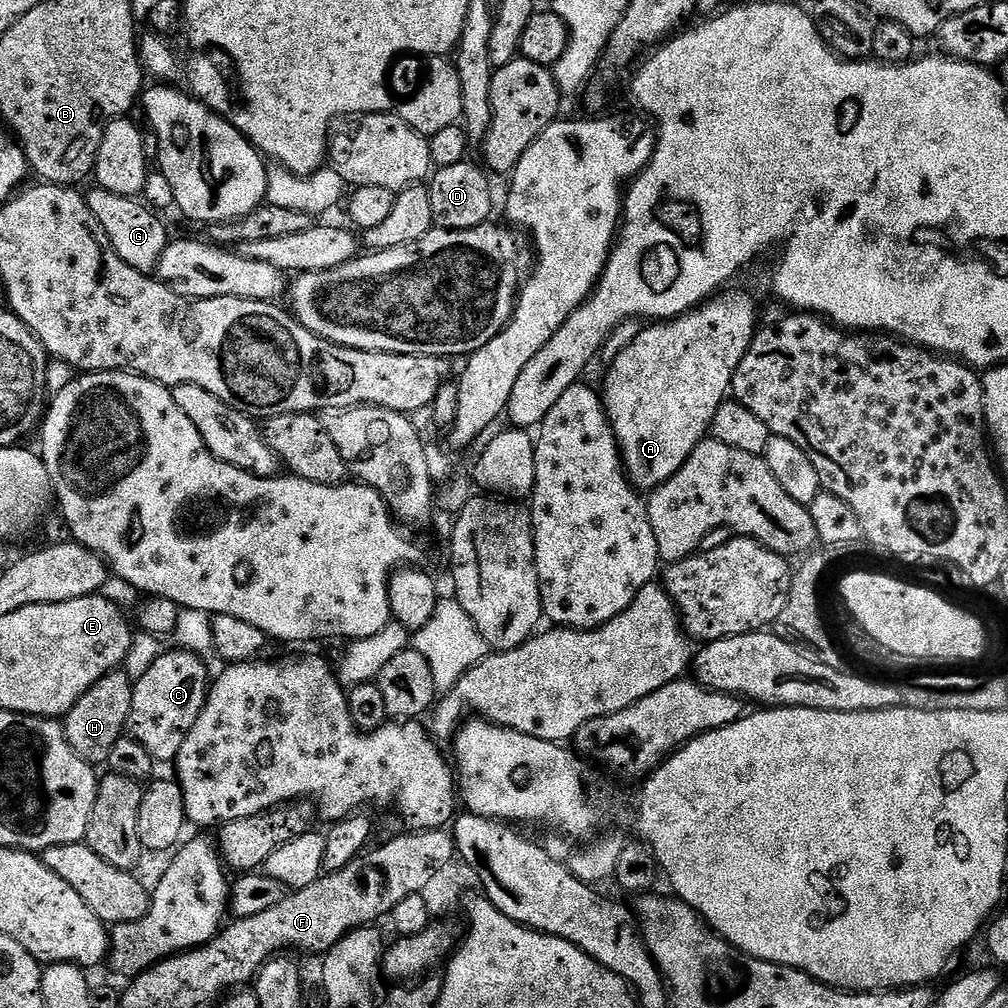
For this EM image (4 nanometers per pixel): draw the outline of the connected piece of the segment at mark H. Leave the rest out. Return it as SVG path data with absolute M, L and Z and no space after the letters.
M124 670L108 672L98 683L90 686L90 690L86 690L86 694L82 694L68 715L63 717L64 733L70 746L87 764L107 765L110 750L114 750L114 742L125 735L132 709L133 683L133 677L128 677Z

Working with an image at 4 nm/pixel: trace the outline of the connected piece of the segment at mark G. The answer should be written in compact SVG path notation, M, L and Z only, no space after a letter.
M99 186L93 187L92 193L87 193L86 199L94 218L106 230L106 238L110 246L134 270L145 274L155 273L160 264L162 254L166 251L170 243L168 228L134 196L123 196L122 194L110 194L110 190Z

